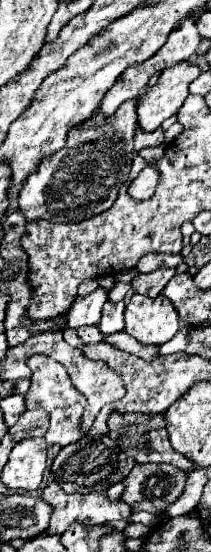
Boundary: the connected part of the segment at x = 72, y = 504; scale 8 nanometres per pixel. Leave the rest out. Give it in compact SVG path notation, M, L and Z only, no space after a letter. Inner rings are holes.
M55 481L43 489L41 497L53 505L51 525L47 533L63 535L67 527L75 521L83 523L85 527L93 527L107 521L119 521L119 519L125 521L131 515L131 507L121 499L111 501L107 493L67 495Z

